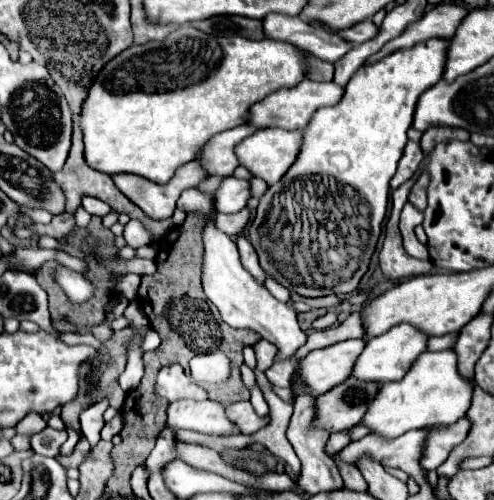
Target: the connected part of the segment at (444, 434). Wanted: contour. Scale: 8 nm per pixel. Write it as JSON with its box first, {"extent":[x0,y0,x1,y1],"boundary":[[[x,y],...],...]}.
{"extent":[422,418,470,472],"boundary":[[[462,418],[454,426],[430,432],[430,438],[426,442],[424,456],[422,456],[422,466],[428,472],[436,470],[446,460],[450,450],[466,438],[468,430],[470,430],[470,422],[468,422],[468,418]]]}

